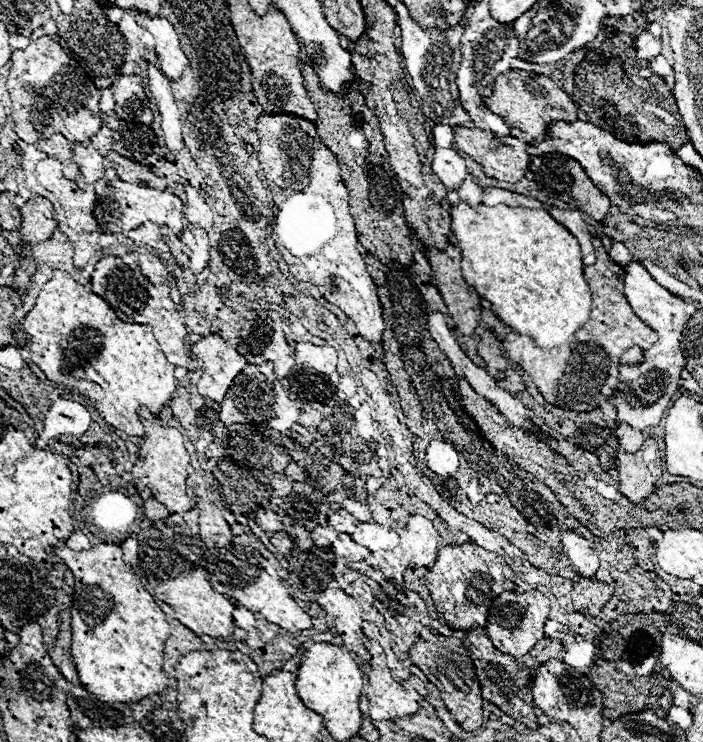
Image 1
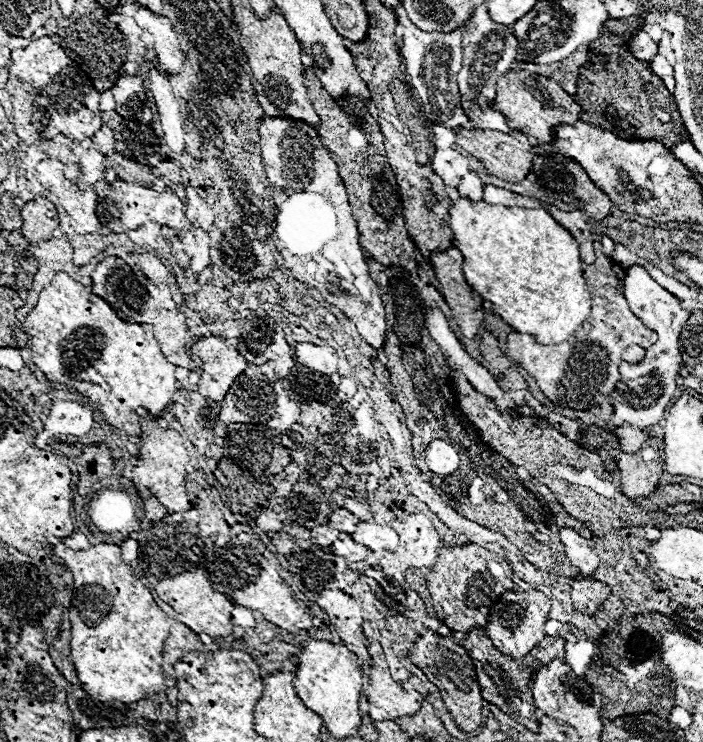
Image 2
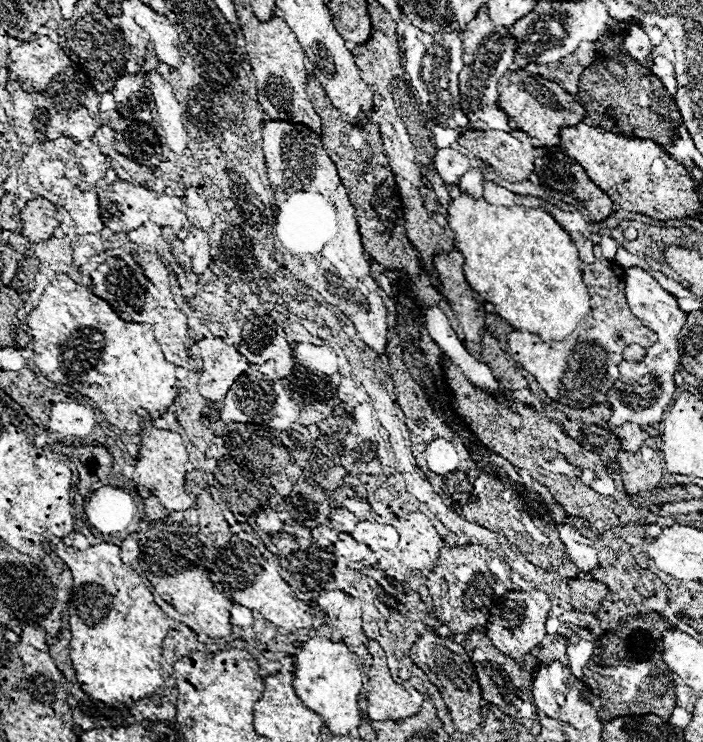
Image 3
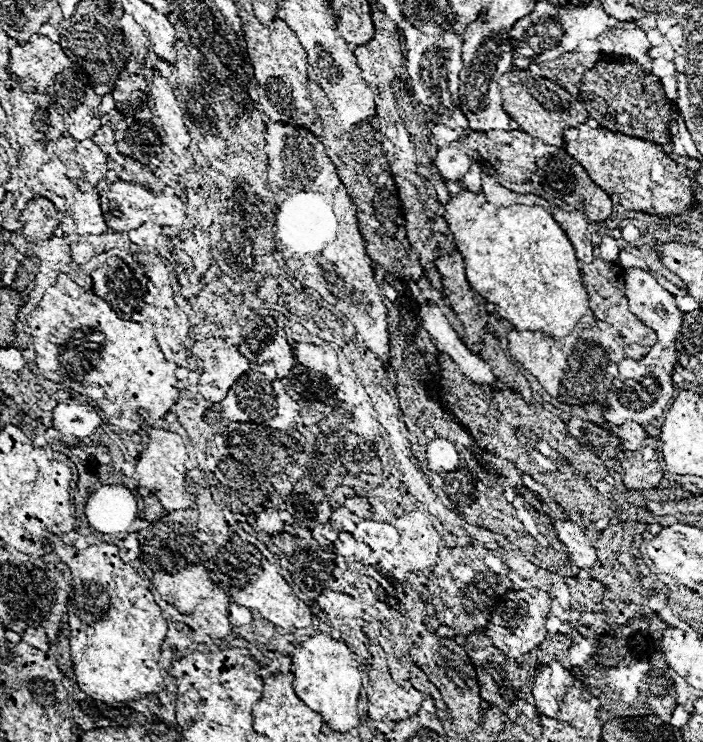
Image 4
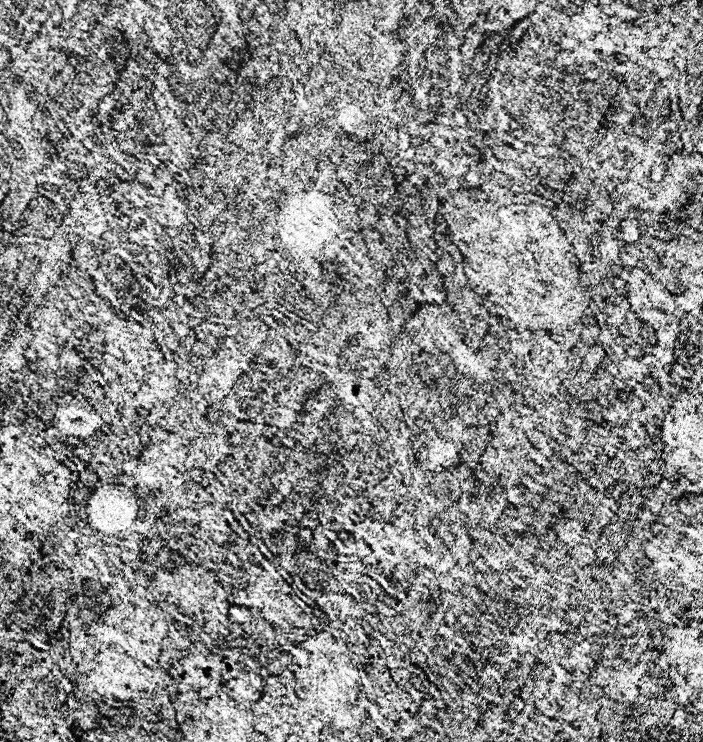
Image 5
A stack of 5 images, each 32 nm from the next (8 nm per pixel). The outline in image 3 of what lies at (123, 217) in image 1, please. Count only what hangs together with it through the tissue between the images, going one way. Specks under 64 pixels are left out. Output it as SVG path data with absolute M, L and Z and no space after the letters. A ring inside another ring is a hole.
M100 180L96 184L96 192L98 192L98 200L100 200L100 212L102 212L102 220L104 224L114 230L114 232L128 232L128 230L136 230L138 226L142 226L146 220L156 222L160 226L172 226L174 230L184 228L186 224L186 206L184 202L174 196L174 194L156 194L148 188L142 186L134 186L130 182L124 180L116 180L112 184L106 184L104 180Z

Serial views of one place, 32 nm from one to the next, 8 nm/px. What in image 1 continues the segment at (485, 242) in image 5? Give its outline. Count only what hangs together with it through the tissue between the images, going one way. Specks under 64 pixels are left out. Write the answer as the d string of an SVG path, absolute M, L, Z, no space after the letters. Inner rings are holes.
M458 202L450 210L450 228L462 250L462 274L466 282L488 302L492 302L494 314L508 324L514 332L530 336L542 348L554 348L564 342L590 318L592 292L582 272L582 254L578 240L558 224L544 208L520 208L520 206L470 206Z

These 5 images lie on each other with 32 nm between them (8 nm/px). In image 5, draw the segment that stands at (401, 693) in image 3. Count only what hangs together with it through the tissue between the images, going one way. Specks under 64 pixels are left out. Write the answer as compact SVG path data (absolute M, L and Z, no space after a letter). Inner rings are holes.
M370 640L368 650L372 656L370 658L372 686L368 690L370 716L380 722L410 720L412 716L418 714L420 702L412 700L412 696L392 680L390 670L386 666L386 654L384 654L382 646L378 644L378 640Z

